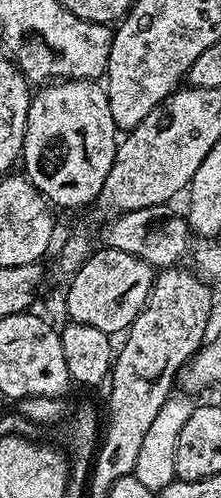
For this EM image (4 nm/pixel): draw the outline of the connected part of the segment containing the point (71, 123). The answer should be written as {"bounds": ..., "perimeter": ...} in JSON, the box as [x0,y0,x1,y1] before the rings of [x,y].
{"bounds":[20,78,120,210],"perimeter":[[[84,78],[58,80],[33,91],[20,166],[47,202],[55,207],[67,206],[74,210],[77,206],[88,205],[89,202],[90,205],[97,203],[104,188],[104,180],[108,180],[108,172],[112,172],[119,141],[120,131],[112,120],[112,108],[108,108],[105,85]]]}

